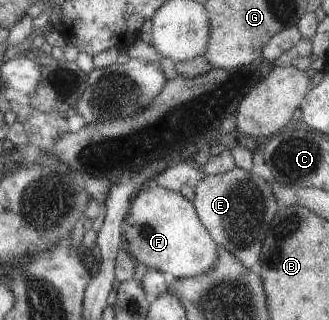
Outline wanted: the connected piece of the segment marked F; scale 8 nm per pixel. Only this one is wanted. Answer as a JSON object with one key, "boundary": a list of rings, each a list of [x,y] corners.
{"boundary":[[[154,182],[134,198],[123,222],[123,235],[125,248],[138,263],[143,263],[148,270],[172,274],[176,279],[205,275],[217,262],[219,245],[200,220],[194,201]]]}

